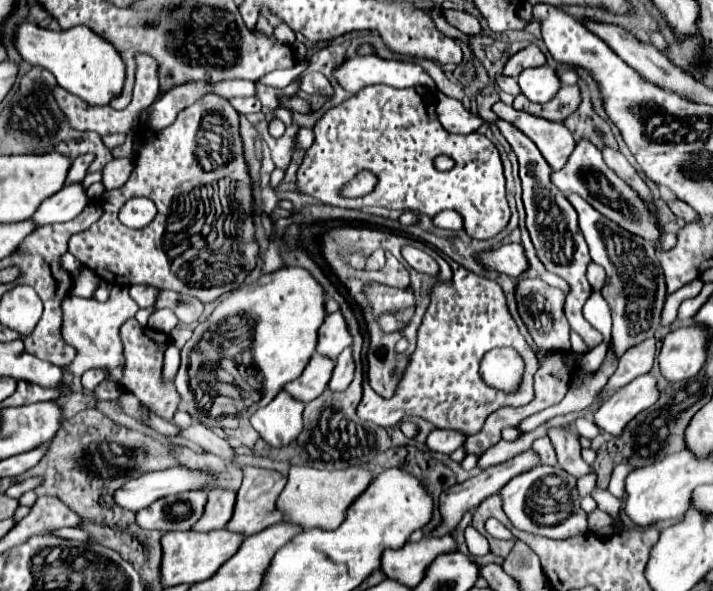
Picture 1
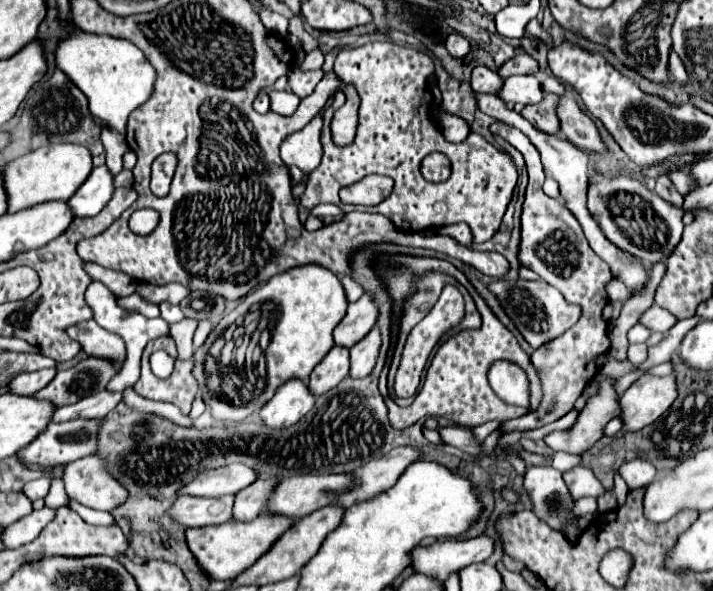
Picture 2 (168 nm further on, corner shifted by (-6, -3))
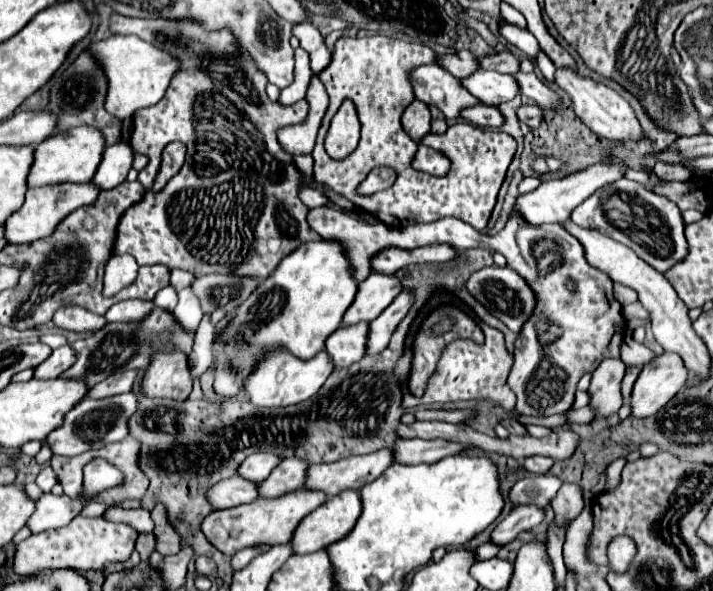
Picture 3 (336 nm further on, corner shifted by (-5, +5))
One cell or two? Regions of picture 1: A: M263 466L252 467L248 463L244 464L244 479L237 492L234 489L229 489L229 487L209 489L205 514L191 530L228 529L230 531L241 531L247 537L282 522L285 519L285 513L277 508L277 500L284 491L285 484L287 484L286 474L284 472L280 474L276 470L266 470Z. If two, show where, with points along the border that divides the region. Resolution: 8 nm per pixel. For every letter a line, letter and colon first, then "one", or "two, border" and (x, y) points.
A: two, border (237, 492), (233, 513), (225, 526), (226, 528)

